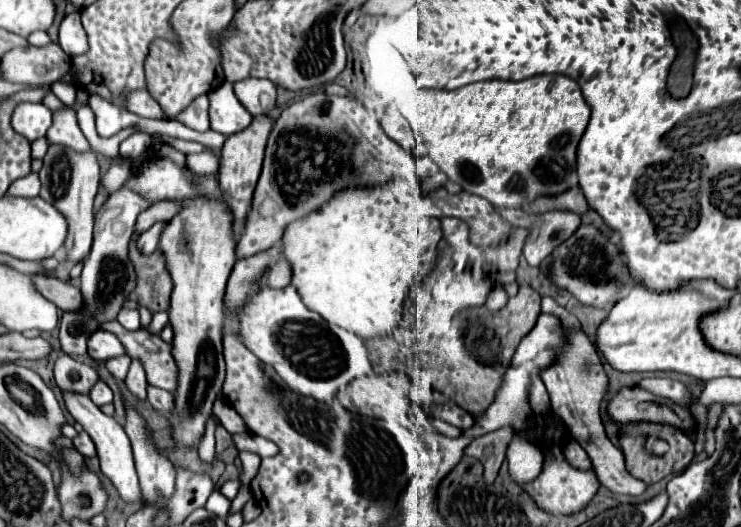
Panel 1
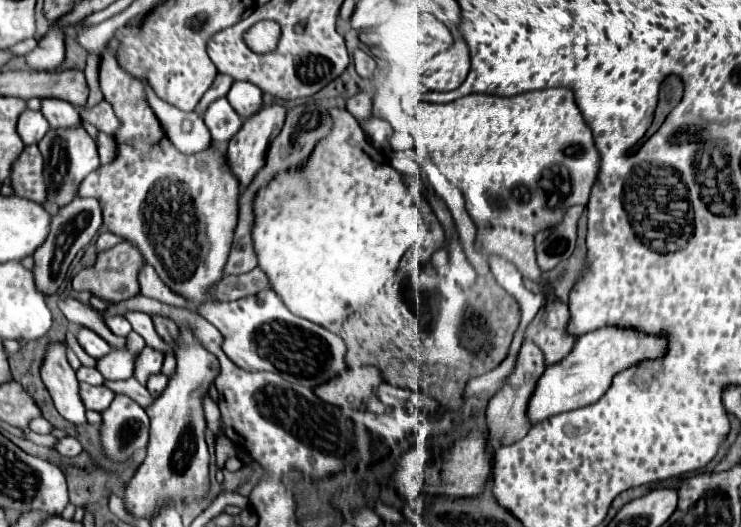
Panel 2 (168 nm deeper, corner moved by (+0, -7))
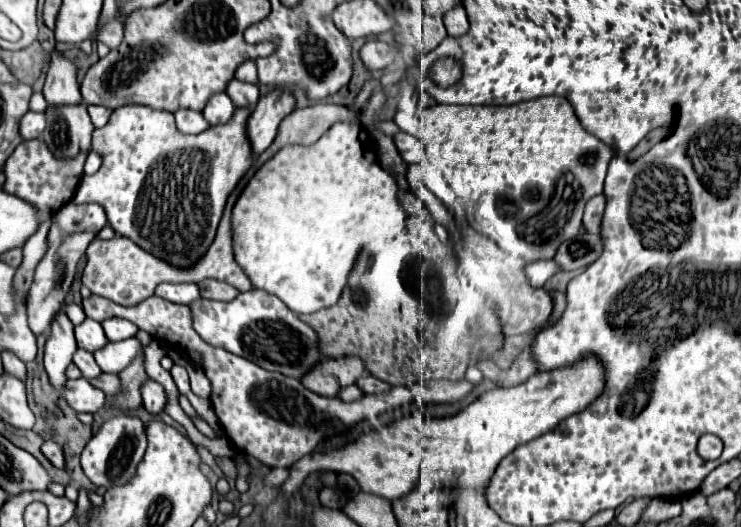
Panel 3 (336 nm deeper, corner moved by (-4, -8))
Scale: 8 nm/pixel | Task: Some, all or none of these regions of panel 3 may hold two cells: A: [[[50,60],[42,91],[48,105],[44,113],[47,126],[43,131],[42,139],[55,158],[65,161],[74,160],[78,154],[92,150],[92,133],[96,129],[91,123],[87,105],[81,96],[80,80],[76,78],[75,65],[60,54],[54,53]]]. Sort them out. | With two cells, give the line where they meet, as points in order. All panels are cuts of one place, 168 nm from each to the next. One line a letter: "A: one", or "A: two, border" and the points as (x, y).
A: two, border (83, 103), (65, 105), (48, 107)

